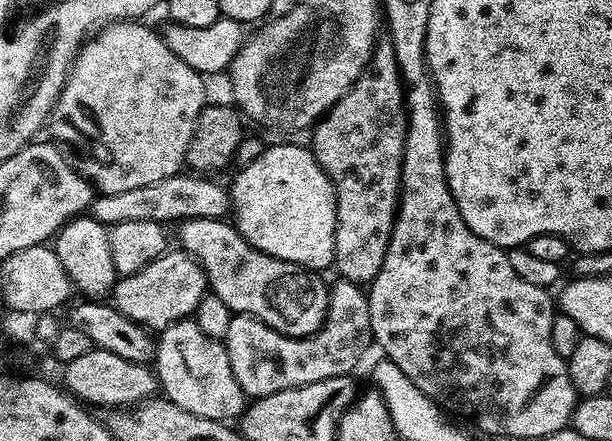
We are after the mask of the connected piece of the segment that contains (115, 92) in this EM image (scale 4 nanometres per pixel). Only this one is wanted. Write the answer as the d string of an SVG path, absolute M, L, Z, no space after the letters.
M135 19L118 20L116 23L105 24L83 45L77 53L71 68L68 71L68 80L64 84L64 89L60 91L60 96L56 99L56 106L52 110L50 117L50 129L57 141L68 144L80 144L85 140L88 145L84 152L92 156L89 160L84 160L78 164L78 170L87 180L92 181L92 187L100 194L122 194L122 190L134 190L137 186L150 186L150 182L162 182L162 178L170 178L173 174L181 171L185 167L184 155L190 146L190 138L194 134L194 126L198 122L198 114L206 106L204 100L204 80L205 77L199 72L195 72L170 46L166 46L163 35L159 31L147 28L144 22L137 22Z

